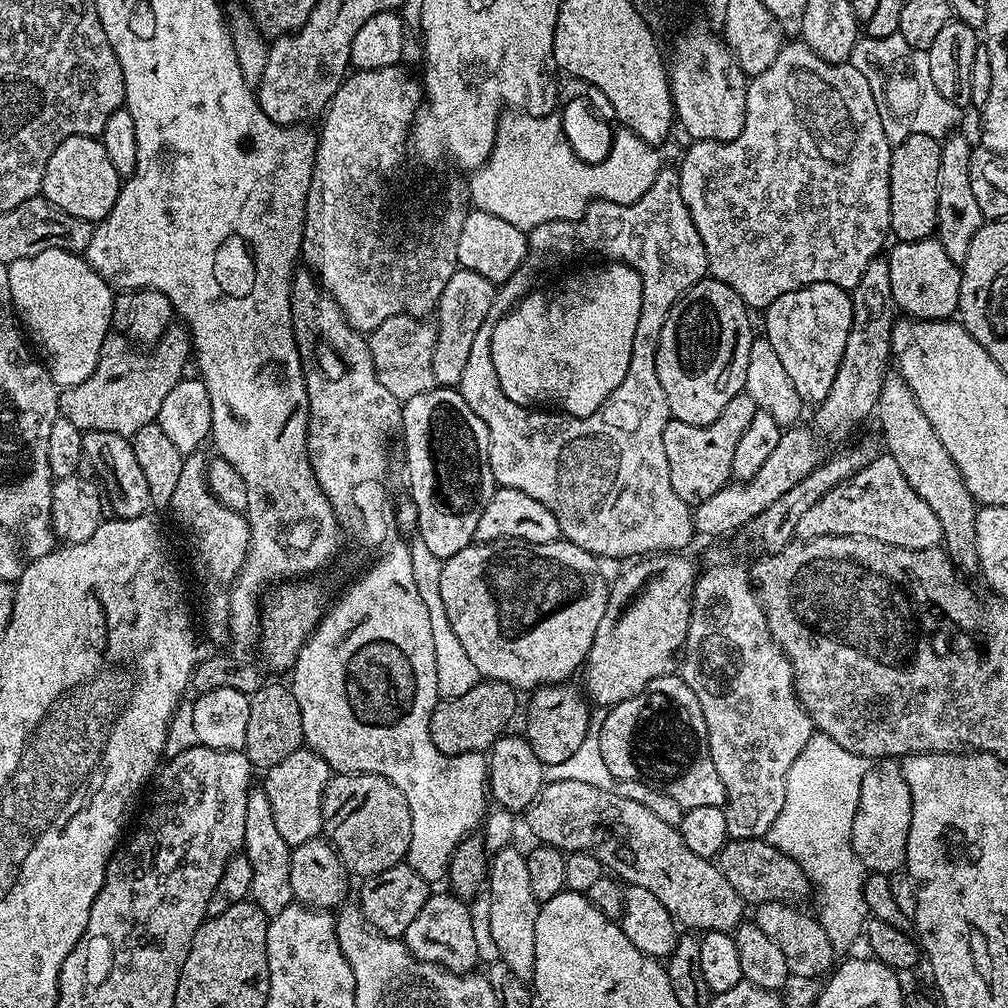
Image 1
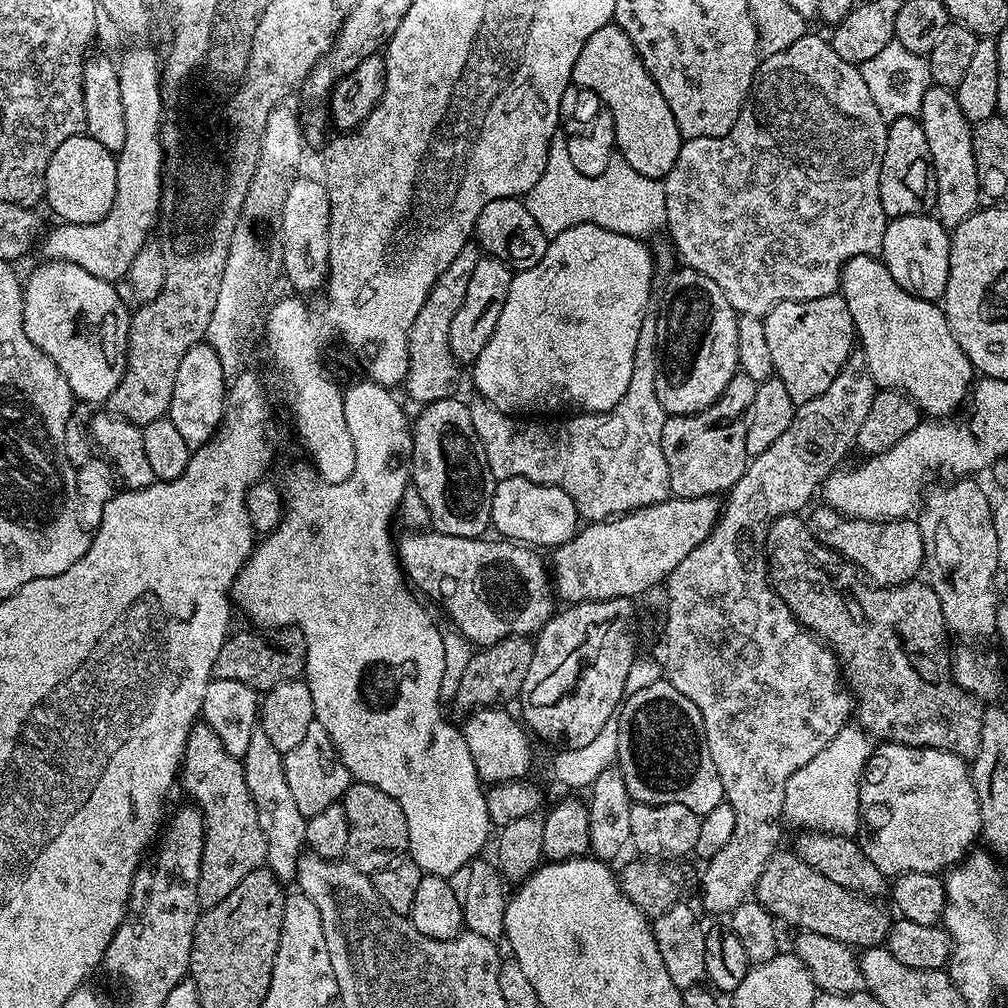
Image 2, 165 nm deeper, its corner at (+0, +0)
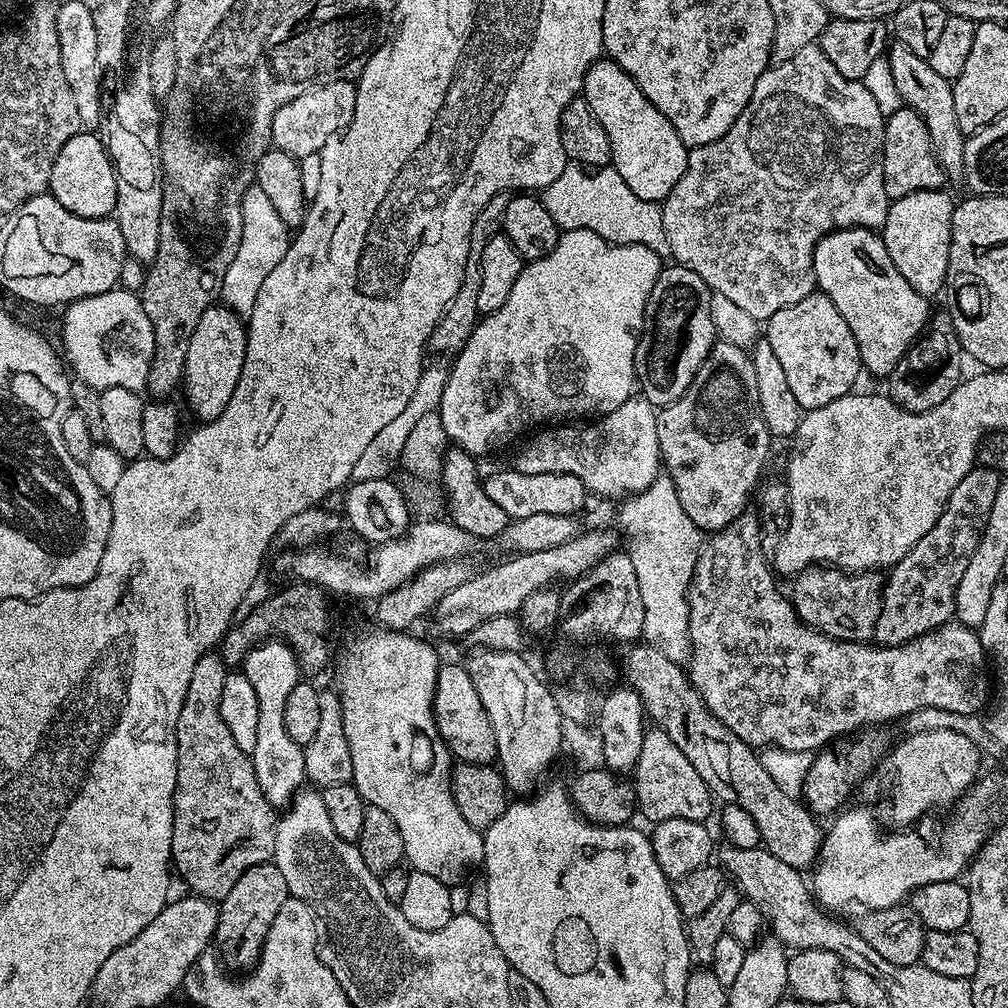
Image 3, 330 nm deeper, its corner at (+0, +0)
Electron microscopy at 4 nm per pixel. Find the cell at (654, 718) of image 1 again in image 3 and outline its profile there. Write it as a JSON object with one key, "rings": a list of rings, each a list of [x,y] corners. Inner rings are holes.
{"rings":[[[652,726],[645,731],[642,738],[642,754],[638,754],[638,762],[634,769],[634,787],[636,789],[636,806],[639,815],[651,822],[669,820],[670,818],[686,818],[687,820],[707,821],[712,812],[714,797],[708,784],[702,782],[702,774],[694,770],[690,758],[678,750],[670,734],[661,728]]]}

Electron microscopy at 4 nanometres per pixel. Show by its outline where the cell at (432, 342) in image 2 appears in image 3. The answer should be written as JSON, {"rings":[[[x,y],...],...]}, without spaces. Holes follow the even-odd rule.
{"rings":[[[507,192],[494,194],[494,198],[490,198],[490,202],[486,202],[486,206],[482,206],[482,211],[478,213],[478,218],[474,218],[474,227],[471,228],[470,238],[468,239],[470,242],[470,254],[466,258],[466,274],[462,278],[462,286],[458,290],[454,302],[450,302],[450,306],[442,314],[442,318],[434,326],[434,330],[430,334],[427,346],[429,353],[437,352],[440,355],[437,357],[440,358],[455,357],[456,353],[462,350],[462,346],[466,346],[470,334],[476,329],[478,317],[481,315],[478,310],[478,286],[482,286],[482,270],[480,269],[482,250],[486,250],[486,242],[490,242],[490,238],[501,235],[504,227],[506,206],[510,206],[511,201],[512,196]]]}

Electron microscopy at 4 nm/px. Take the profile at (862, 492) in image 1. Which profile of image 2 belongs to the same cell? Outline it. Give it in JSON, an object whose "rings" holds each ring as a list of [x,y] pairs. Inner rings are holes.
{"rings":[[[813,507],[807,513],[806,523],[810,534],[814,534],[817,542],[833,548],[844,559],[855,564],[871,583],[877,586],[906,584],[921,575],[924,566],[924,543],[919,523],[915,519],[887,522],[854,520],[841,516],[833,508],[819,507]]]}

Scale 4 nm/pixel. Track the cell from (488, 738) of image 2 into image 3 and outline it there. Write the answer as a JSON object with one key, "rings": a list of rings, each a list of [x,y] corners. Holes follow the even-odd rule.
{"rings":[[[441,663],[432,713],[436,735],[459,763],[492,764],[496,760],[496,739],[494,726],[490,726],[490,714],[486,714],[486,706],[482,706],[482,698],[478,698],[478,690],[474,690],[474,682],[463,663]]]}

